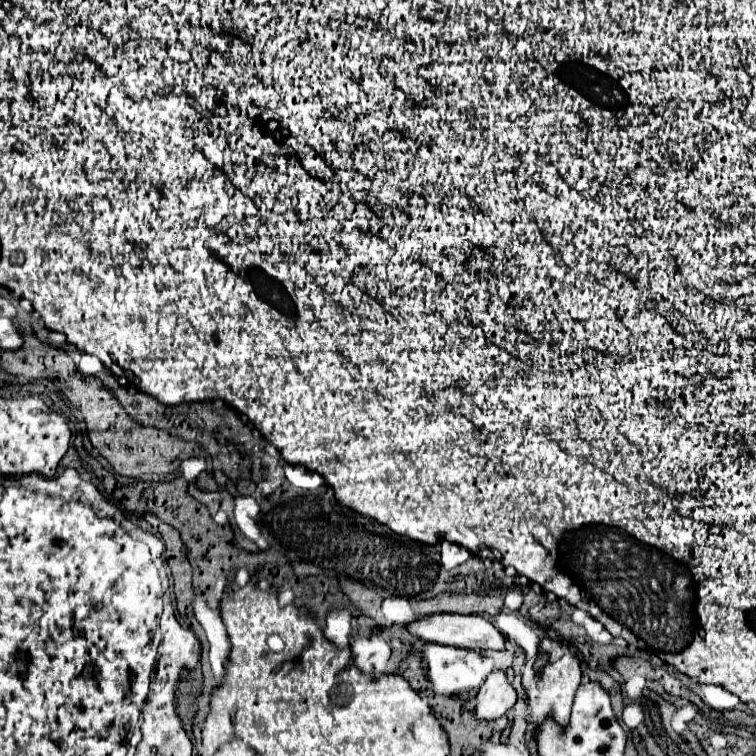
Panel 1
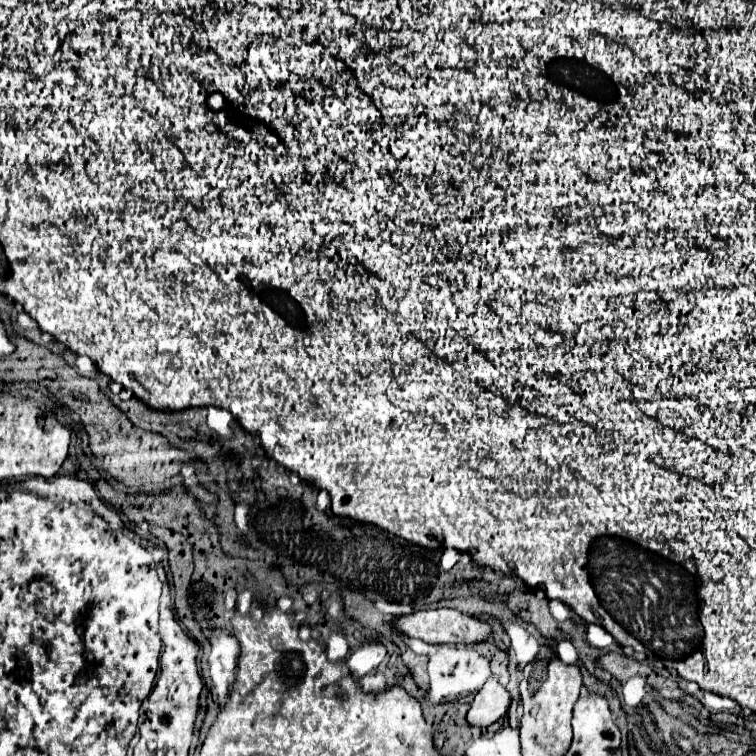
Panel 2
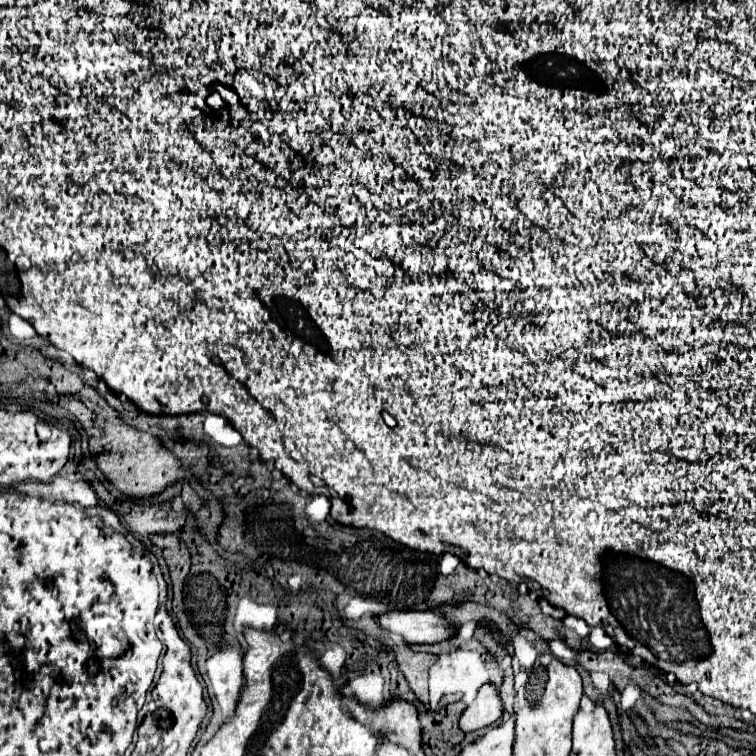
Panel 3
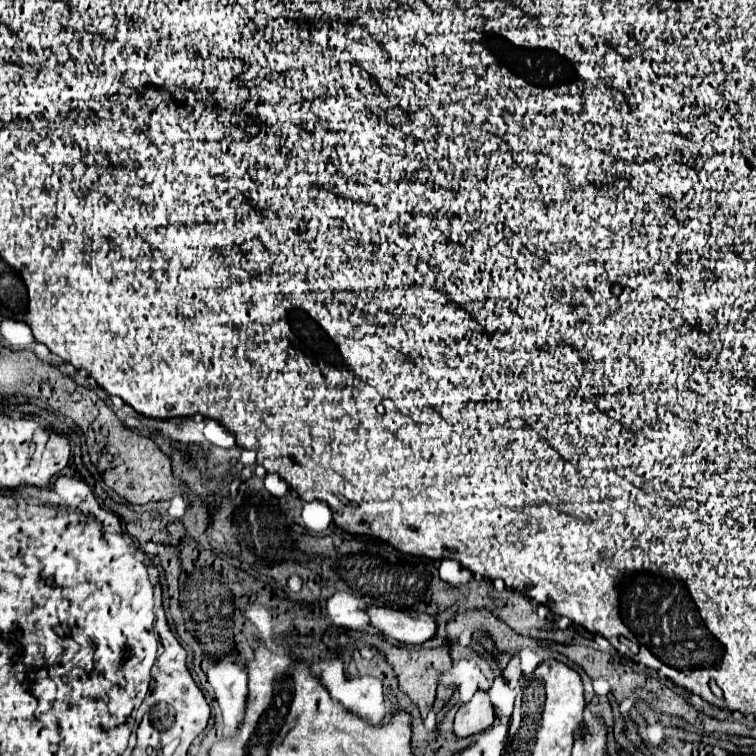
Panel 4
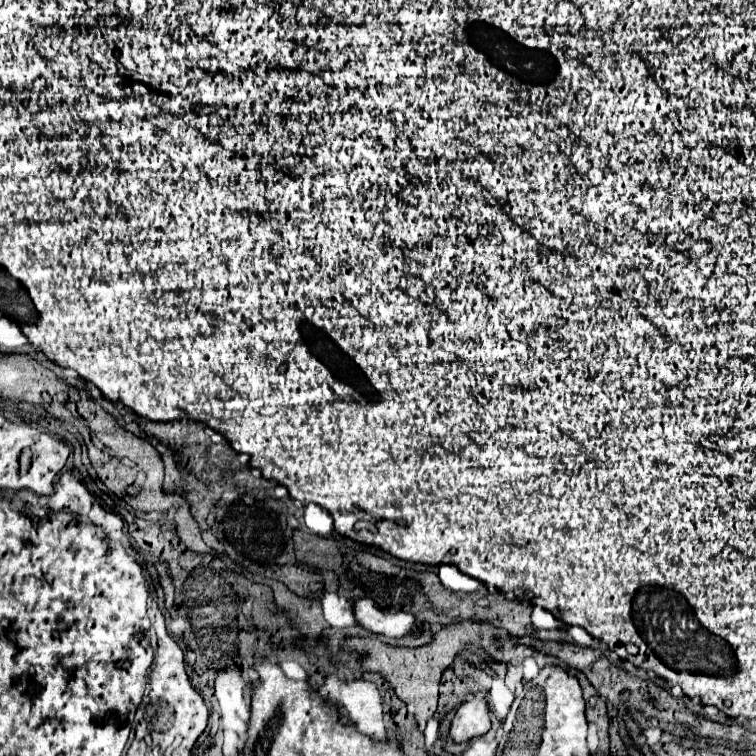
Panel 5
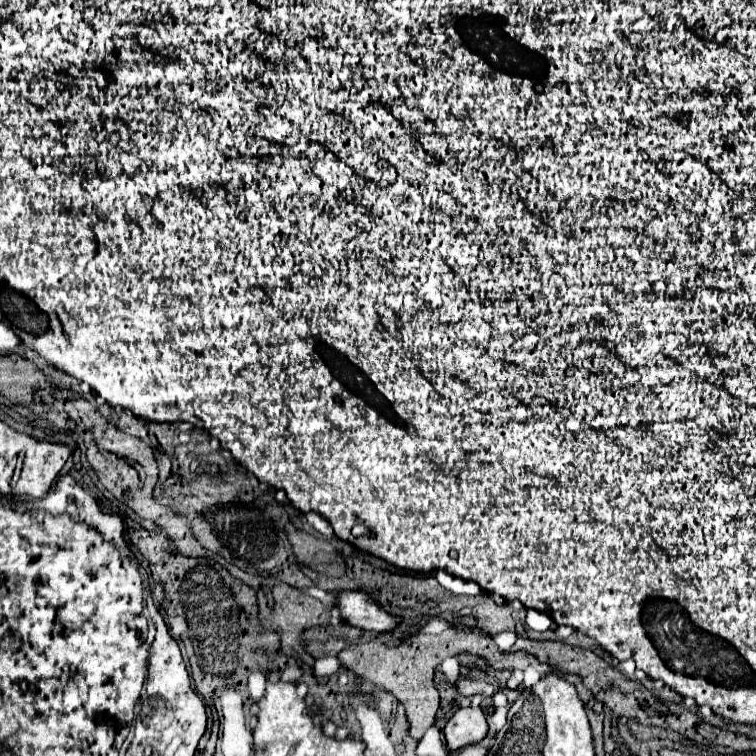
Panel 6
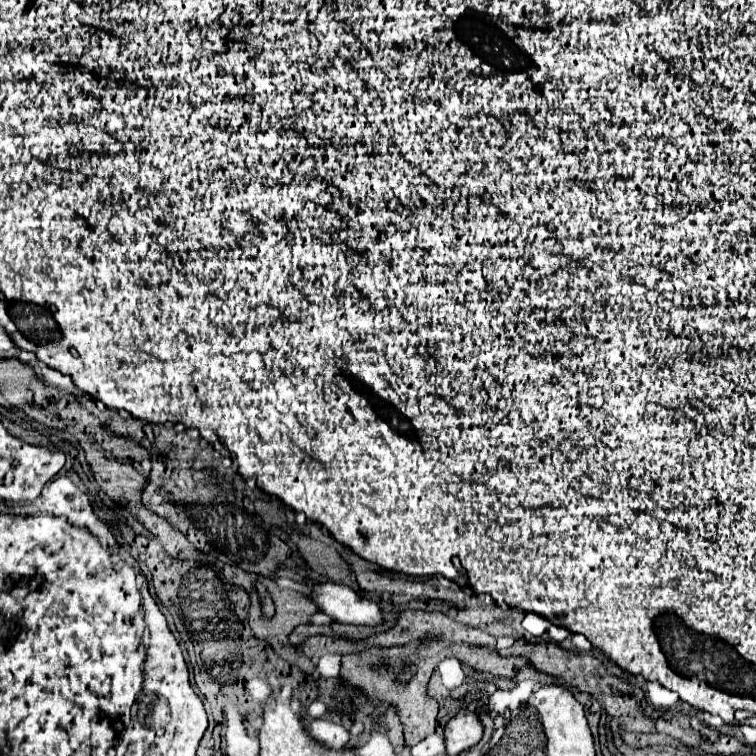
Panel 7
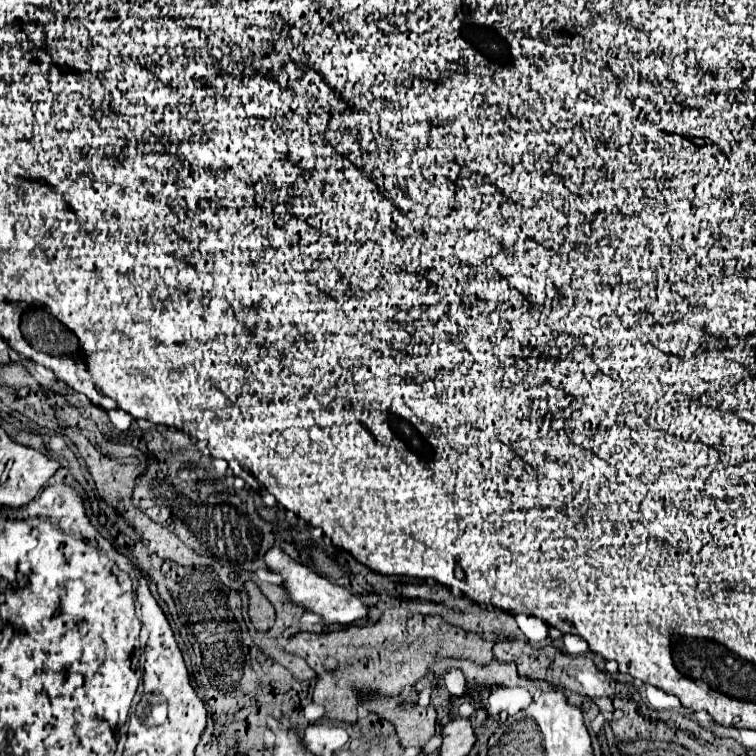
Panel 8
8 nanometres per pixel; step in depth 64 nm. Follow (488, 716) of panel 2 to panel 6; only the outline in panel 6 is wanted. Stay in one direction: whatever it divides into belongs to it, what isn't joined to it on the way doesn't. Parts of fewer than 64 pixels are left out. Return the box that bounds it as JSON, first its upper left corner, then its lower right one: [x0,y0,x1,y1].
[444,706,488,750]

